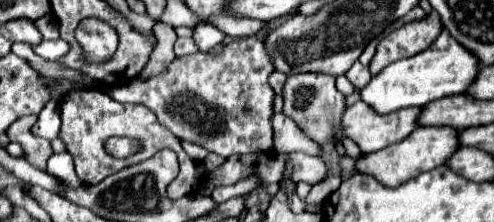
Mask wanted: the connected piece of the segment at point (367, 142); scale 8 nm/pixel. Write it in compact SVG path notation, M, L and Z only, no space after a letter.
M357 101L355 105L347 107L347 111L343 115L343 123L341 123L343 131L341 131L341 135L353 139L361 147L363 153L373 153L373 151L385 149L387 145L393 145L393 143L403 141L411 131L415 131L419 127L417 119L419 119L421 111L423 111L421 107L407 107L407 111L395 111L395 113L379 115L367 103Z

